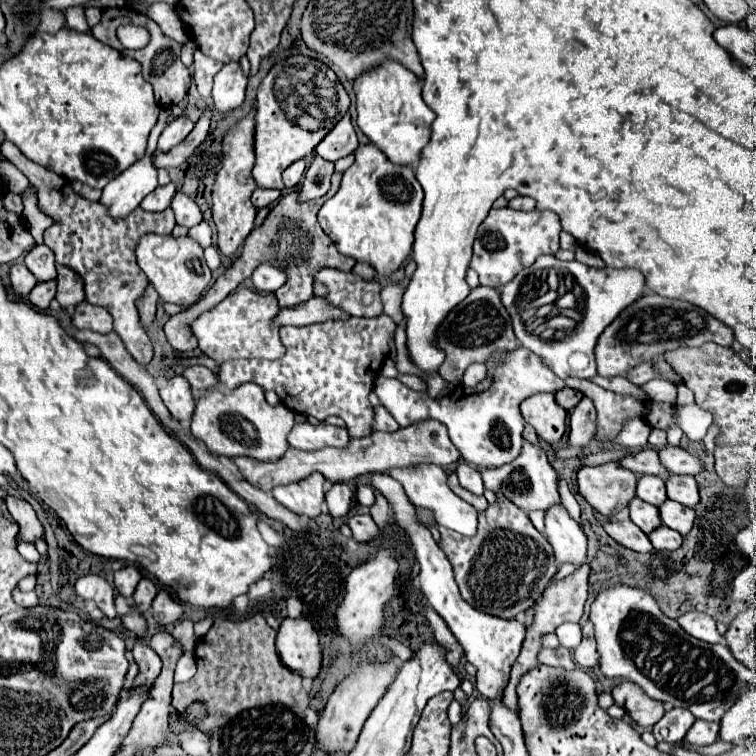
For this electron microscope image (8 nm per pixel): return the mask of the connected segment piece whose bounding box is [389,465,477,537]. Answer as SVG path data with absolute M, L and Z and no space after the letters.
M407 467L407 469L391 469L389 475L393 479L397 479L409 501L417 507L425 507L425 509L431 509L435 513L435 521L443 527L449 527L461 535L467 535L467 537L473 537L477 533L477 511L473 505L465 503L463 499L459 499L447 485L447 473L441 469L441 467Z

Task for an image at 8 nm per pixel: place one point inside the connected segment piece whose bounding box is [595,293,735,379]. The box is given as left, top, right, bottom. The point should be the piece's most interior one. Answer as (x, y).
(647, 329)

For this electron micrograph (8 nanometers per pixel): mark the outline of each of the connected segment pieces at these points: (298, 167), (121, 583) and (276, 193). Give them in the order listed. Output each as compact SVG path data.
M301 159L301 161L291 163L291 165L285 169L283 181L285 181L285 187L287 187L287 189L293 189L293 187L299 185L299 181L301 181L301 177L303 177L303 173L305 173L305 167L307 167L307 161Z
M127 565L115 571L115 587L123 597L131 597L139 581L141 581L141 573L135 565Z
M255 189L253 195L251 195L251 201L255 203L257 209L261 209L261 207L275 203L279 197L281 197L279 189Z

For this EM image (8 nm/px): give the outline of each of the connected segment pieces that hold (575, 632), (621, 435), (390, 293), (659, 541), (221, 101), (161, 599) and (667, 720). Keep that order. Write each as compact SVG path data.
M565 623L555 633L559 637L561 647L565 647L565 649L575 649L581 643L581 627L579 627L579 623Z
M629 417L623 421L621 431L611 439L613 445L617 447L627 447L627 449L641 449L647 445L647 437L651 433L651 427L643 417Z
M387 285L387 287L383 287L383 291L381 291L383 313L389 315L395 323L401 323L401 321L403 321L401 297L403 297L403 287L401 287L401 285Z
M665 525L657 527L647 537L653 543L653 549L657 549L657 551L673 551L673 549L679 549L681 547L681 541L683 541L683 537L677 531L667 529Z
M227 63L215 75L213 83L213 105L219 113L237 109L245 99L247 77L241 71L239 63Z
M159 591L157 597L153 599L153 615L155 615L157 623L169 625L169 623L175 623L181 619L183 607L167 591Z
M671 709L663 715L661 721L657 721L653 725L653 735L657 741L663 741L663 737L659 735L659 729L661 727L669 727L669 737L665 741L669 743L675 743L675 741L681 741L685 737L685 733L689 731L689 727L693 725L695 717L691 715L691 711L685 711L685 709Z

